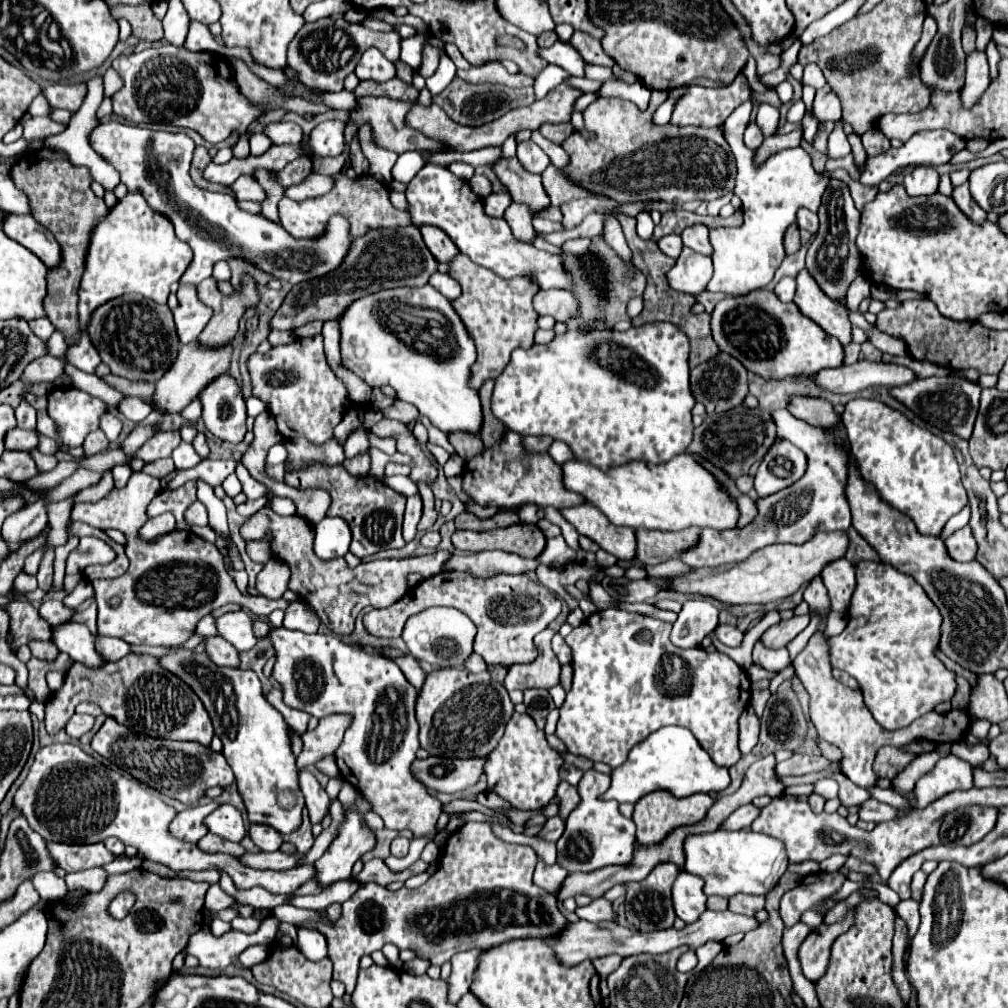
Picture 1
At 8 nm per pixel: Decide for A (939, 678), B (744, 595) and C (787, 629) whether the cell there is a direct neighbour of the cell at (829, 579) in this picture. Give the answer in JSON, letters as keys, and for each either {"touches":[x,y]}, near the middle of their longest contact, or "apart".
{"A":{"touches":[854,588]},"B":{"touches":[830,563]},"C":"apart"}

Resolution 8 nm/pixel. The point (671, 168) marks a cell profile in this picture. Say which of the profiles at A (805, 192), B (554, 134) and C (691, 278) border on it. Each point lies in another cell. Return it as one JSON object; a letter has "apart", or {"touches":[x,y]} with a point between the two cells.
{"A":{"touches":[733,156]},"B":{"touches":[567,137]},"C":"apart"}

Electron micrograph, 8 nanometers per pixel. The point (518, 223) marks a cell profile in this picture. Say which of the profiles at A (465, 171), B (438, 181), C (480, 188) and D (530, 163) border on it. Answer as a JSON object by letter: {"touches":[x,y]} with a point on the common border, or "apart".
{"A":"apart","B":{"touches":[513,235]},"C":"apart","D":"apart"}

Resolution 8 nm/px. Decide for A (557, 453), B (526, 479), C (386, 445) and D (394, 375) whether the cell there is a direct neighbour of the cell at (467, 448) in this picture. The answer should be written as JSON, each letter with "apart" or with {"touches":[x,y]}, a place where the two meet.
{"A":"apart","B":{"touches":[476,454]},"C":"apart","D":{"touches":[462,431]}}

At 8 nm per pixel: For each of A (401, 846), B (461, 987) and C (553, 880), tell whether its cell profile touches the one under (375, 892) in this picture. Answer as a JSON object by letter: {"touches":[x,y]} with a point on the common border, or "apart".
{"A":"apart","B":{"touches":[464,951]},"C":{"touches":[537,884]}}

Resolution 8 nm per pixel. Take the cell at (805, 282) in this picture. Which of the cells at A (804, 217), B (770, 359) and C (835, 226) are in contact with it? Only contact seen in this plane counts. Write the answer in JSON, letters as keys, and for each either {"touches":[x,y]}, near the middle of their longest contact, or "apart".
{"A":"apart","B":{"touches":[817,324]},"C":{"touches":[819,285]}}

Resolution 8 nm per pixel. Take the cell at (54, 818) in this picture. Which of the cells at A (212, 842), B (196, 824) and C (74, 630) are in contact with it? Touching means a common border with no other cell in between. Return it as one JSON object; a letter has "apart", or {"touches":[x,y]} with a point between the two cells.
{"A":{"touches":[217,852]},"B":{"touches":[179,837]},"C":"apart"}

